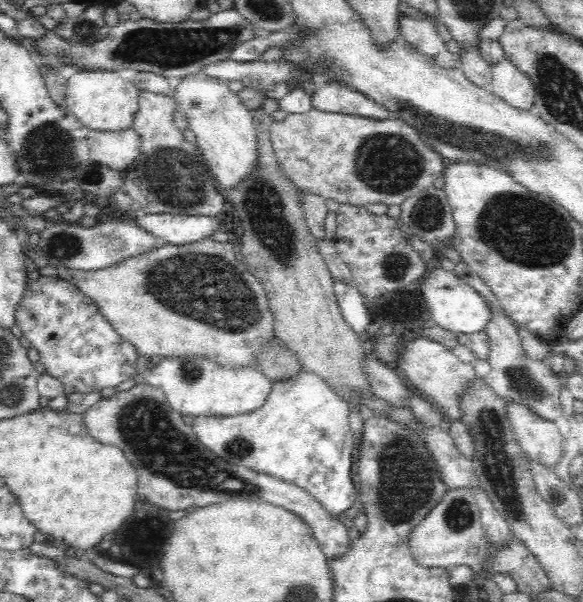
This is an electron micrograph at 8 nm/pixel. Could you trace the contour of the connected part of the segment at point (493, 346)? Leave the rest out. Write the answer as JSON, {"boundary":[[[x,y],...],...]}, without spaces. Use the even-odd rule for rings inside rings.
{"boundary":[[[488,302],[488,307],[492,313],[490,322],[484,328],[489,340],[487,361],[491,366],[491,371],[484,378],[488,386],[507,405],[512,402],[521,402],[540,418],[549,421],[556,420],[562,414],[562,407],[558,400],[561,387],[557,374],[543,360],[533,360],[526,354],[518,335],[519,332],[516,331],[512,320],[496,304]]]}

